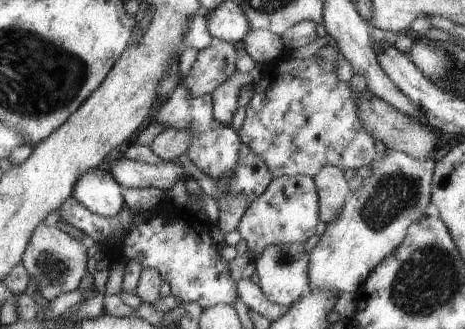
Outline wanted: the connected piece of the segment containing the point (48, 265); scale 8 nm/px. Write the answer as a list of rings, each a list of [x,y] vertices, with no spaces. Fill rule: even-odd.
[[[43,223],[34,231],[21,264],[26,268],[30,279],[36,281],[42,298],[51,302],[60,294],[78,290],[82,277],[86,275],[86,246],[82,242],[70,241],[72,237],[56,226],[47,227]]]

